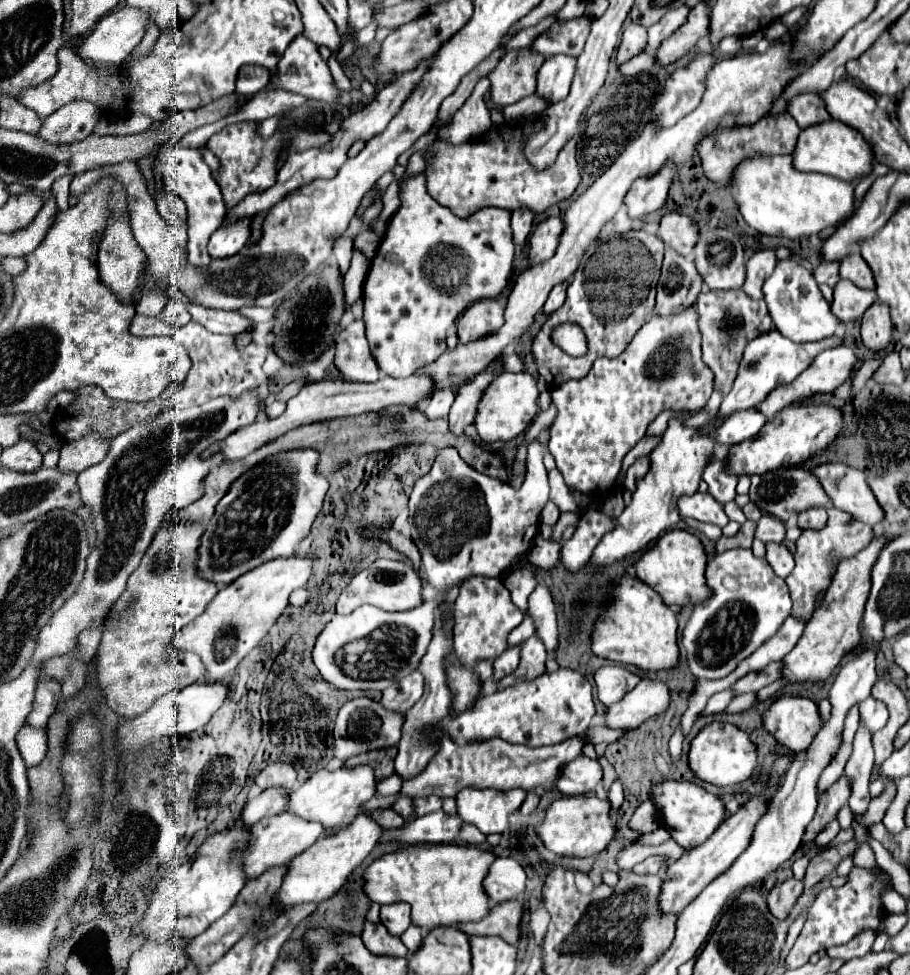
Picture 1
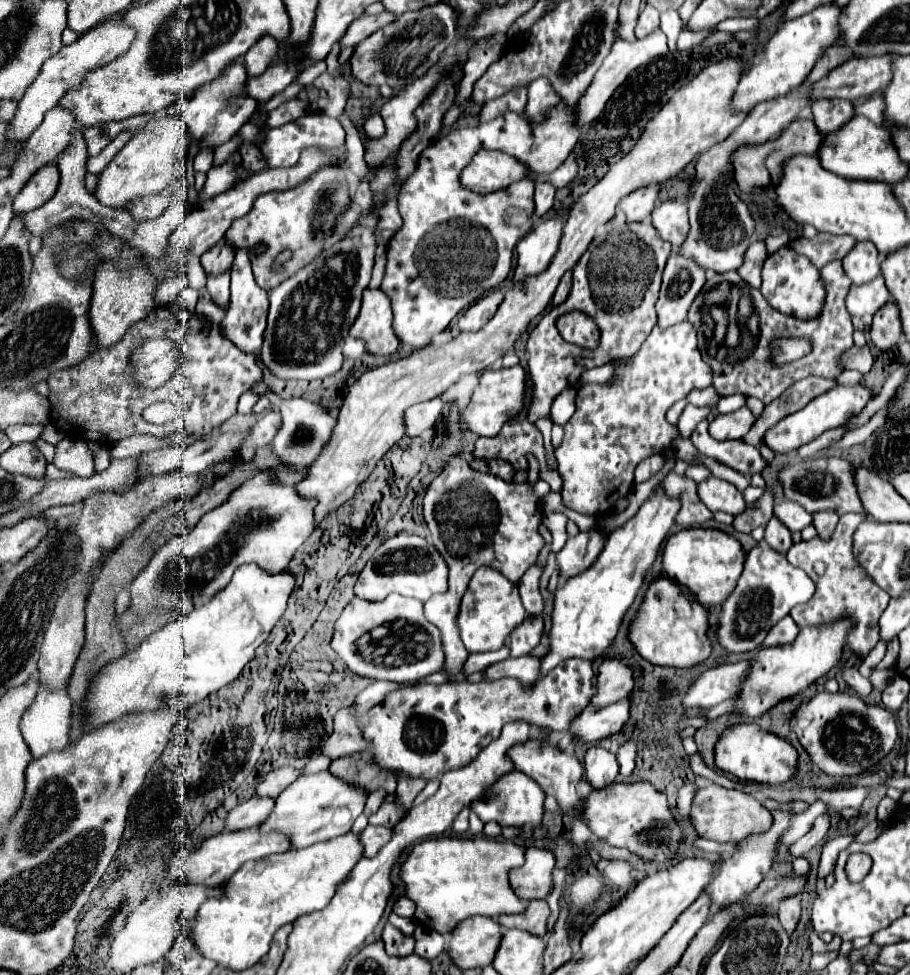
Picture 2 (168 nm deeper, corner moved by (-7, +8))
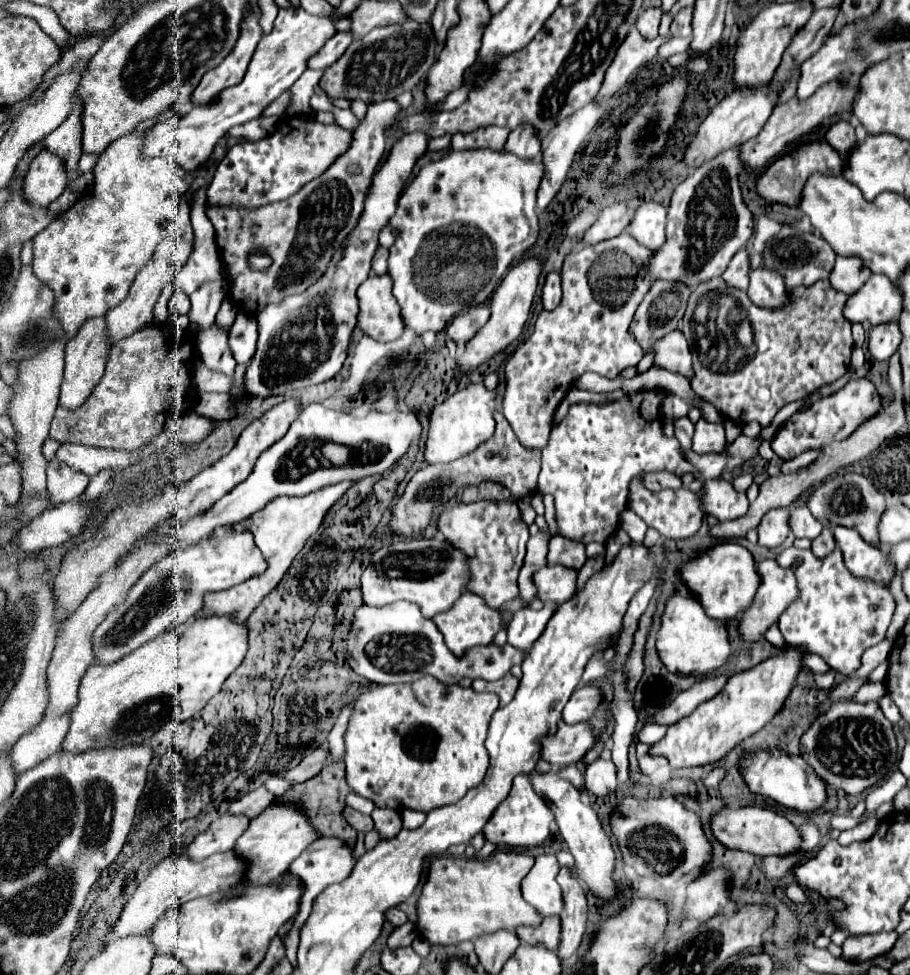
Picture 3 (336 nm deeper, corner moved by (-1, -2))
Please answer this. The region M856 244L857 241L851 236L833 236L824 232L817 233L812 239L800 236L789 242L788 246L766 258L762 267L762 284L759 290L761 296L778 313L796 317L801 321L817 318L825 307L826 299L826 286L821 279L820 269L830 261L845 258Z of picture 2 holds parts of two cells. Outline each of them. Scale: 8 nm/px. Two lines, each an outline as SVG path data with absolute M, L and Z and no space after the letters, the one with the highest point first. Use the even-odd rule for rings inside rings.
M819 232L812 239L800 236L795 241L789 242L788 247L808 257L814 268L822 269L830 261L845 258L856 244L857 241L851 236L833 236Z
M788 246L766 258L762 267L762 284L759 292L778 313L796 317L801 321L817 318L825 307L826 286L821 279L820 269L814 268L808 257L794 252Z

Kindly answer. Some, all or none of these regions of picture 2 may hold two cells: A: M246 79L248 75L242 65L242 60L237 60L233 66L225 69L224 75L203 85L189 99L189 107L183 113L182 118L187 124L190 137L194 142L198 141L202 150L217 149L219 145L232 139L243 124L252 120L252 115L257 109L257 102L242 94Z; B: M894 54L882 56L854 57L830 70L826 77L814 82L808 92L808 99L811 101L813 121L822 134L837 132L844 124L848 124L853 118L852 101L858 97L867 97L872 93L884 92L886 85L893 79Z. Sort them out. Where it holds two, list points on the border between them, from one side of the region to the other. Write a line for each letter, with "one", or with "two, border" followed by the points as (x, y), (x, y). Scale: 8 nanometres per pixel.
A: one
B: two, border (811, 101), (820, 97), (837, 97), (851, 101)

